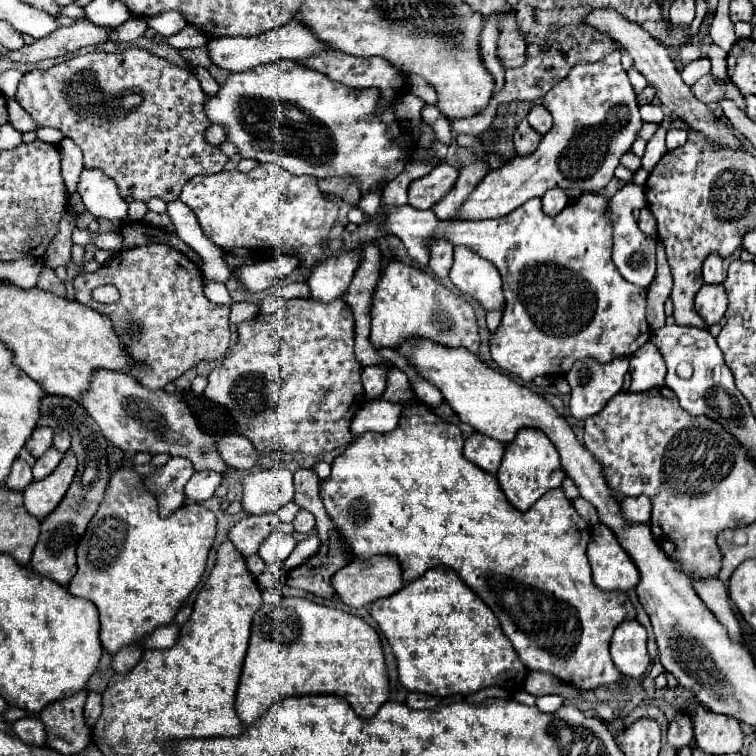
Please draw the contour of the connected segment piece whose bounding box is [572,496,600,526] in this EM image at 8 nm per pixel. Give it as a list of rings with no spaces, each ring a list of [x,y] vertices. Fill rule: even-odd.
[[[581,496],[572,500],[572,504],[578,514],[589,523],[590,526],[594,526],[600,522],[596,509]]]

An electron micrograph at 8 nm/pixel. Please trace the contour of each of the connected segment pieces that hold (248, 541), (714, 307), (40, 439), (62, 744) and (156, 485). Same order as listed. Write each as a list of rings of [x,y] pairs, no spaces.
[[[277,514],[247,516],[231,528],[229,540],[235,544],[239,552],[243,552],[243,556],[251,556],[259,550],[261,542],[277,528],[277,524],[279,524]]]
[[[705,284],[695,296],[695,310],[707,326],[717,324],[727,310],[727,294],[723,286]]]
[[[35,428],[25,446],[35,458],[39,458],[51,448],[51,442],[53,442],[53,428]]]
[[[87,688],[69,698],[55,700],[39,712],[47,730],[47,746],[59,754],[79,754],[91,742],[91,728],[83,720],[85,698]]]
[[[171,458],[165,466],[147,476],[147,488],[157,496],[161,514],[171,514],[185,504],[185,484],[193,476],[195,468],[187,458]]]

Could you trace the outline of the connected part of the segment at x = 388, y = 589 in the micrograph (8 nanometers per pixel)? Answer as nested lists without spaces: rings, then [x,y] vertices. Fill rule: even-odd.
[[[377,554],[367,560],[353,560],[353,562],[349,562],[349,566],[341,568],[333,576],[333,588],[339,596],[339,600],[345,602],[347,606],[353,606],[353,608],[369,606],[371,602],[375,602],[379,598],[385,598],[385,596],[399,592],[403,586],[405,586],[405,580],[403,580],[399,560],[393,556],[389,558],[387,554]]]

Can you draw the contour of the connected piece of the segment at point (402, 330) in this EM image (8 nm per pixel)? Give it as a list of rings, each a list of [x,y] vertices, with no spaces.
[[[397,258],[389,260],[389,264],[385,264],[381,270],[371,296],[369,318],[373,346],[395,348],[409,336],[421,336],[435,338],[435,342],[441,342],[445,346],[463,346],[475,354],[479,348],[477,322],[471,304],[463,296],[447,290],[425,270],[409,266]]]

